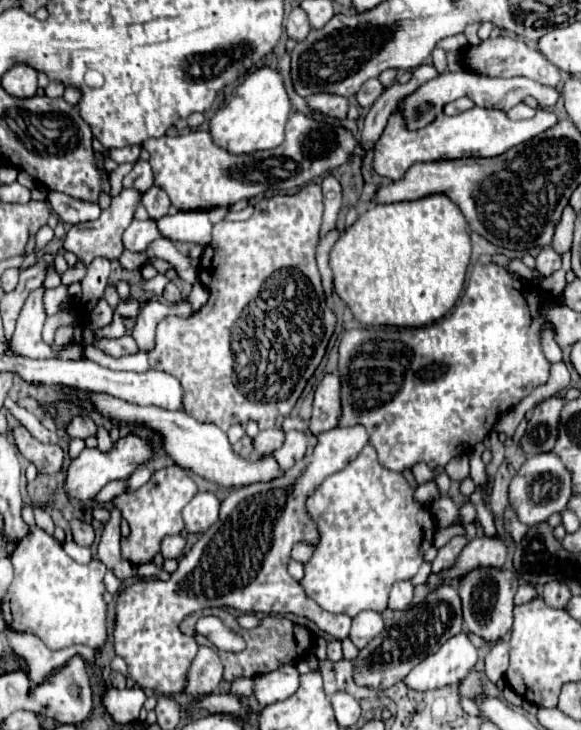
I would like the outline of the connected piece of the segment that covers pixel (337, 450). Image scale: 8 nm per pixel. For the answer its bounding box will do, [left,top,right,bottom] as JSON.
[113,425,369,697]

